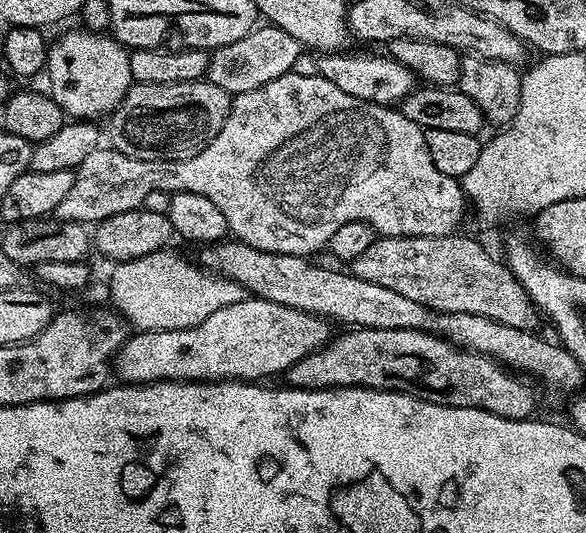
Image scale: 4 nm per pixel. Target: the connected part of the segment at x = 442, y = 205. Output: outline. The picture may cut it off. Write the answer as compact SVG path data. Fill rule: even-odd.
M295 70L287 72L282 78L274 78L274 82L266 82L266 86L258 90L250 90L246 94L235 97L222 130L218 130L215 138L202 150L198 150L194 158L139 160L117 152L111 146L101 146L94 150L94 154L87 156L86 162L79 164L74 171L76 173L74 186L70 186L66 198L62 198L62 202L58 202L56 207L54 216L57 220L69 220L85 226L95 226L101 220L110 218L114 214L133 212L135 208L141 207L146 194L150 194L150 190L203 194L205 198L210 198L210 202L214 202L214 206L218 206L218 210L222 210L228 223L229 233L235 239L242 241L246 246L254 246L258 250L295 256L311 257L312 252L318 251L319 248L323 249L329 238L334 235L334 230L338 230L338 226L346 226L346 222L366 222L374 226L374 230L380 236L451 236L459 229L456 227L464 216L464 204L466 208L466 197L461 181L457 177L442 174L442 170L434 166L434 161L430 158L430 150L426 150L424 129L414 126L414 122L410 122L410 118L403 116L395 107L363 101L362 98L356 98L343 90L338 90L334 83L321 74L303 76Z

